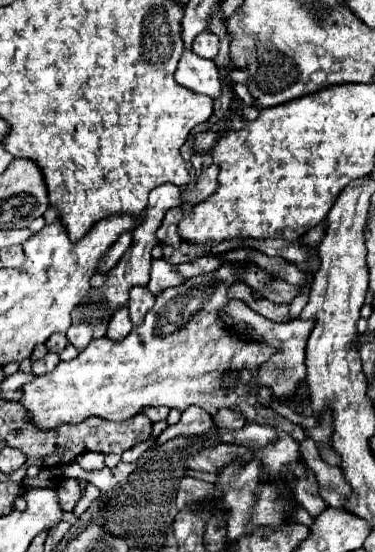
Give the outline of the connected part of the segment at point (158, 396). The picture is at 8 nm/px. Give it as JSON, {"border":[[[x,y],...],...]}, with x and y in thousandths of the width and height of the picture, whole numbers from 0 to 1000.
{"border":[[[589,480],[579,491],[509,502],[472,520],[429,527],[413,556],[387,571],[387,582],[360,589],[333,614],[248,614],[200,650],[163,654],[136,676],[61,697],[67,716],[56,730],[77,745],[77,759],[109,777],[147,777],[157,766],[211,766],[248,752],[328,763],[397,734],[440,734],[477,745],[525,734],[557,752],[573,752],[595,737],[627,741],[637,730],[653,730],[643,748],[659,763],[749,774],[792,799],[808,799],[808,832],[835,850],[861,904],[877,918],[909,922],[936,893],[915,853],[856,832],[851,813],[808,792],[803,774],[765,759],[723,763],[696,755],[675,737],[685,734],[691,708],[691,694],[680,690],[685,676],[733,639],[733,629],[643,611],[589,578],[595,553],[611,545],[611,524],[627,509],[643,509],[653,487],[659,484],[627,487],[621,480]]]}

